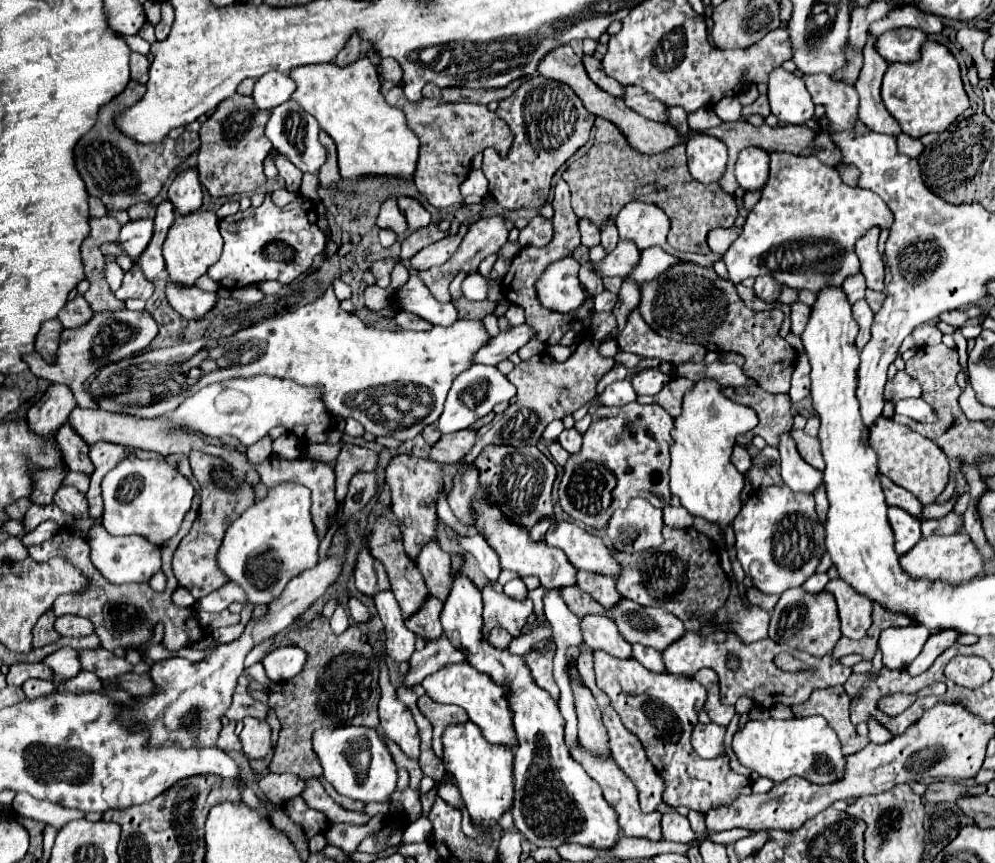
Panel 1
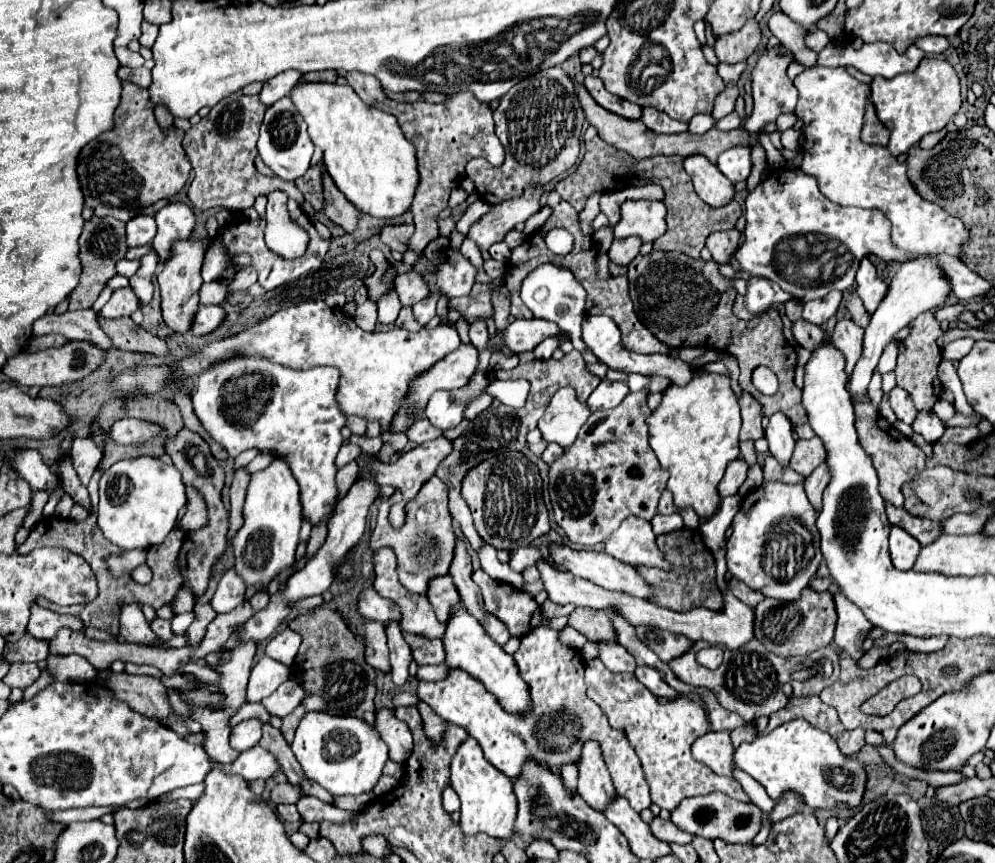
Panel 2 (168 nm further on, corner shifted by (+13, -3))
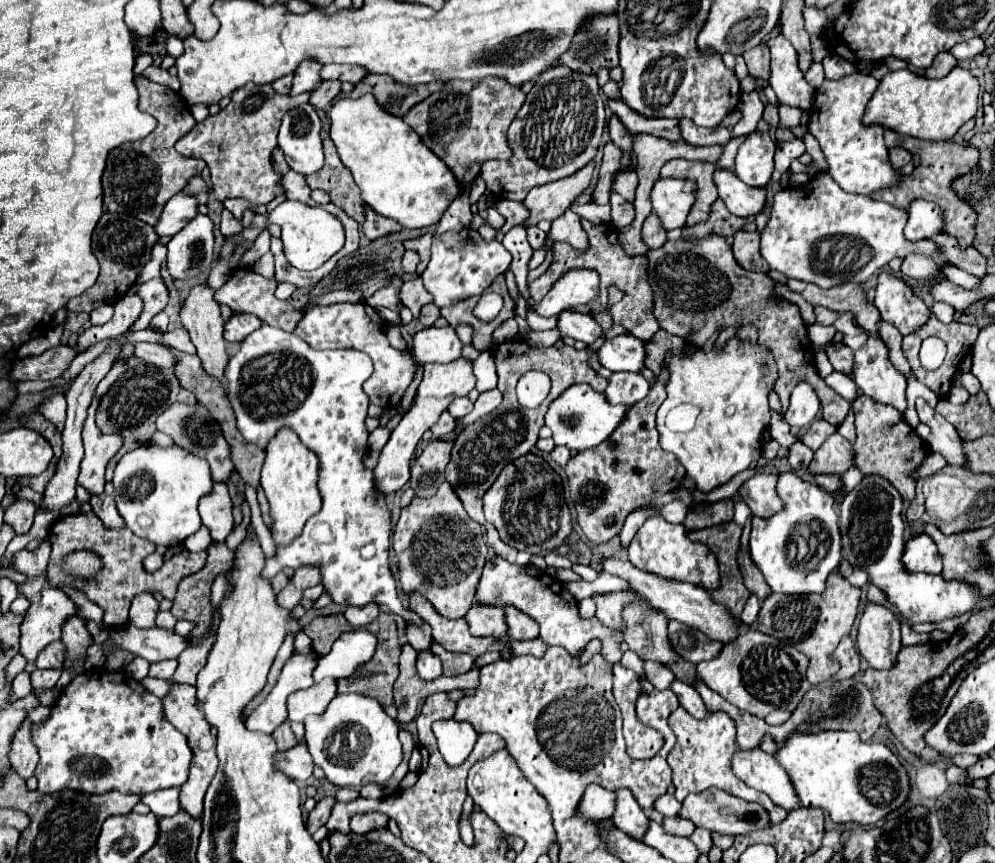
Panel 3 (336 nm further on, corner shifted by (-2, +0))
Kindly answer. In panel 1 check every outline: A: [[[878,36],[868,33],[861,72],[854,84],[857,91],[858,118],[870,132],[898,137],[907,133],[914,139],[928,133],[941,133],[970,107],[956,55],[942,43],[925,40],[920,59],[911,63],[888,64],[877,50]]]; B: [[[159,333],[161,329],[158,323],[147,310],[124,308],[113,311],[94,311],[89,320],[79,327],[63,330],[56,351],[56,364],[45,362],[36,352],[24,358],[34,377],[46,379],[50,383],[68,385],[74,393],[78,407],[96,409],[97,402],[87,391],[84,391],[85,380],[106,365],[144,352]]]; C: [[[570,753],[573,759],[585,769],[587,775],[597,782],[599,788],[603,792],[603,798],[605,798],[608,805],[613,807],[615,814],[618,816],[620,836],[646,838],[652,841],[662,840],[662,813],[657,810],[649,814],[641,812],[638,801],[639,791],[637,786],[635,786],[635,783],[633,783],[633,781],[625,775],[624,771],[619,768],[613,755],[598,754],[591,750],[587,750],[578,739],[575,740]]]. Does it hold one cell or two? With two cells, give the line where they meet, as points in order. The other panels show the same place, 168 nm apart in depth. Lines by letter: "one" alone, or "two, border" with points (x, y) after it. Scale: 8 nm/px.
A: two, border (888, 64), (882, 76), (879, 93), (886, 110), (896, 121), (902, 132)
B: one
C: one

